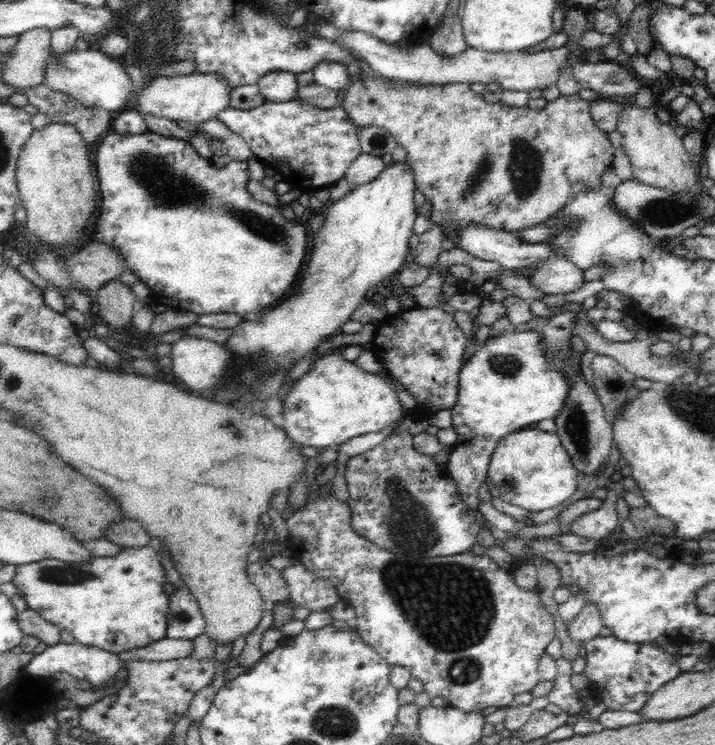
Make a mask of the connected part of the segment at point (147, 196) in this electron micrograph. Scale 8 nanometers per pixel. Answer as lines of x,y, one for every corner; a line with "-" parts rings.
149,130
144,134
116,134
108,132
102,144
98,146
96,154
96,170
100,183
100,212
97,222
90,229
89,241
102,242
110,245
124,257
126,269
134,271
136,280
144,283
152,294
164,296
164,305
170,309
182,308
196,314
232,313
243,316
248,312
264,312
266,308
276,306
284,300
294,286
299,284
302,268
308,256
308,230
299,220
286,219
278,207
270,206
254,198
246,188
246,181
250,180
250,172
246,161
231,161
224,167
216,168
211,160
202,158
192,148
189,142
178,138
166,138

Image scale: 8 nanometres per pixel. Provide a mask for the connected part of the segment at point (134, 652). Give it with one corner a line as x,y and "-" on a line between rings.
161,638
148,646
133,648
124,652
117,652
119,659
128,660
149,660
150,662
162,662
189,657
194,650
191,640
180,640
176,638

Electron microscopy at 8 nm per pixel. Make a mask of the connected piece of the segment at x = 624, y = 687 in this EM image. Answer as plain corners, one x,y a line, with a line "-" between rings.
601,634
585,643
585,675
591,682
594,696
598,696
607,710
639,712
644,703
661,686
674,680
683,671
668,648
656,647
650,642
624,642
614,636

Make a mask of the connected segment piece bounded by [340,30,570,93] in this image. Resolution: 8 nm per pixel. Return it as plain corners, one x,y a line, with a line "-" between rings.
356,30
340,31
340,39
346,49
358,53
378,75
396,82
410,82
420,85
448,85
458,83
498,83
503,90
526,91
527,93
555,86
561,76
561,65
570,54
566,46
540,50
534,54
522,51
514,53
485,52
470,48
454,57
442,57
432,47
416,43
409,48
400,48
396,43
388,43

